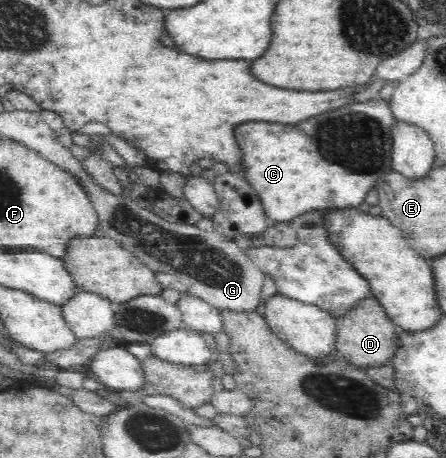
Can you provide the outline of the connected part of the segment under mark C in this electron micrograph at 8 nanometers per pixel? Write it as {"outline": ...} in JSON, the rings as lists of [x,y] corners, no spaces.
{"outline":[[[379,98],[368,100],[368,102],[352,102],[347,103],[345,107],[335,109],[334,112],[324,112],[322,116],[317,115],[310,120],[304,120],[300,126],[284,126],[284,124],[267,123],[262,120],[254,120],[250,123],[238,124],[238,128],[234,128],[234,140],[237,141],[238,147],[242,151],[242,167],[245,180],[253,186],[254,191],[258,193],[258,198],[261,200],[262,208],[264,208],[265,216],[268,220],[278,223],[290,223],[293,218],[310,211],[320,211],[324,208],[356,208],[368,192],[375,188],[378,180],[381,179],[382,174],[393,171],[391,164],[391,147],[392,140],[390,140],[390,132],[392,131],[392,124],[394,122],[393,113],[389,108],[389,102]]]}

